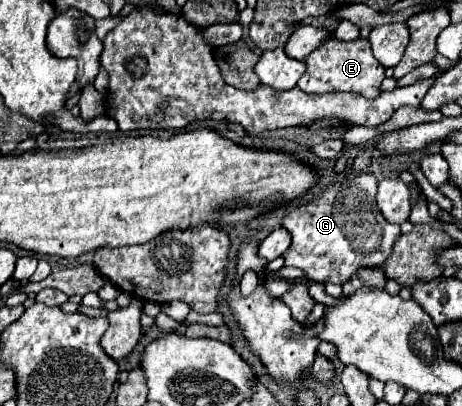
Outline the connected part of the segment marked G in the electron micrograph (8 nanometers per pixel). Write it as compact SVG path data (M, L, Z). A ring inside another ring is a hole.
M348 173L344 181L330 183L306 205L290 209L282 219L282 227L292 235L292 245L284 253L286 265L304 269L310 281L336 285L344 285L348 277L364 265L382 267L400 235L400 225L382 217L376 205L376 189L378 181L374 173Z

